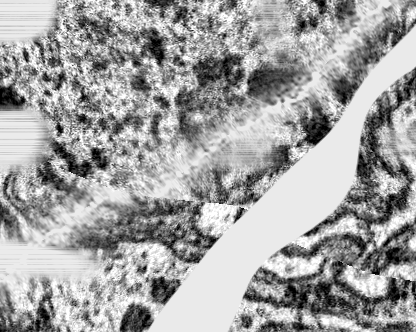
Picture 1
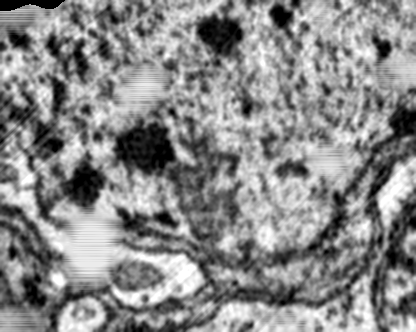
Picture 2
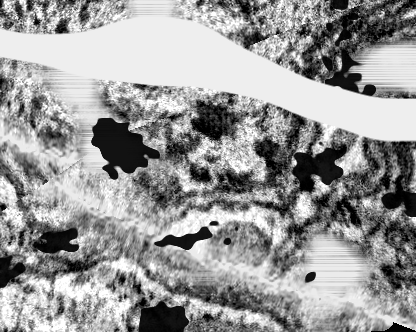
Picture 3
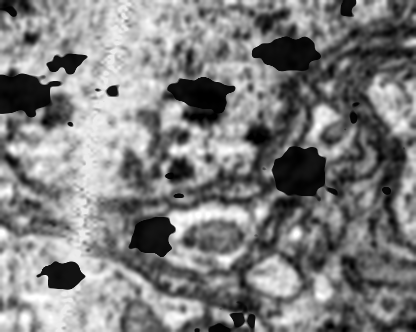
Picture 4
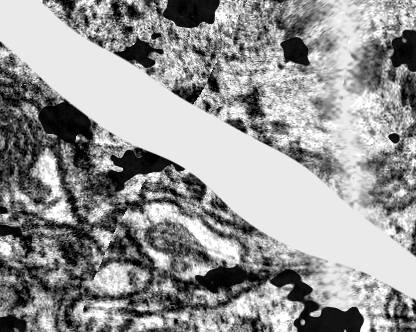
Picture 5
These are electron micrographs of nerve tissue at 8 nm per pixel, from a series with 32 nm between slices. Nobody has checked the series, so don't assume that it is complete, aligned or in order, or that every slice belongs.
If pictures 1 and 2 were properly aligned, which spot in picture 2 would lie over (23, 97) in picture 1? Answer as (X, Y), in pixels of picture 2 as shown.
(385, 120)

